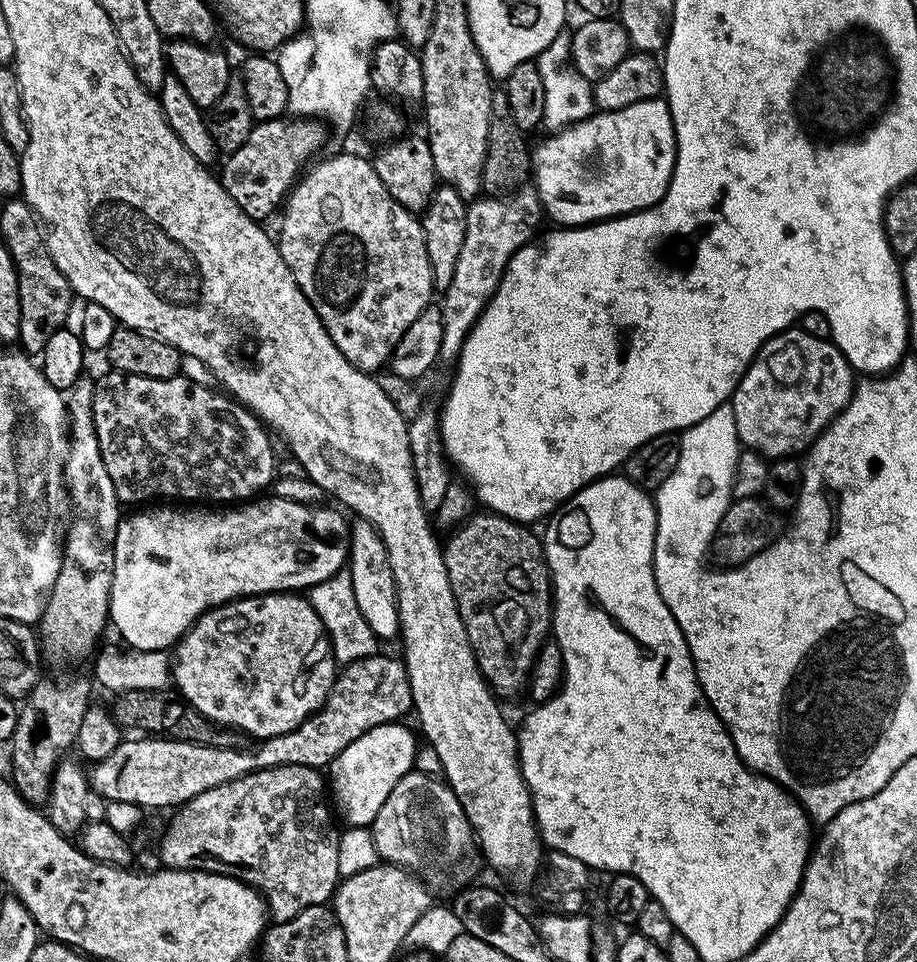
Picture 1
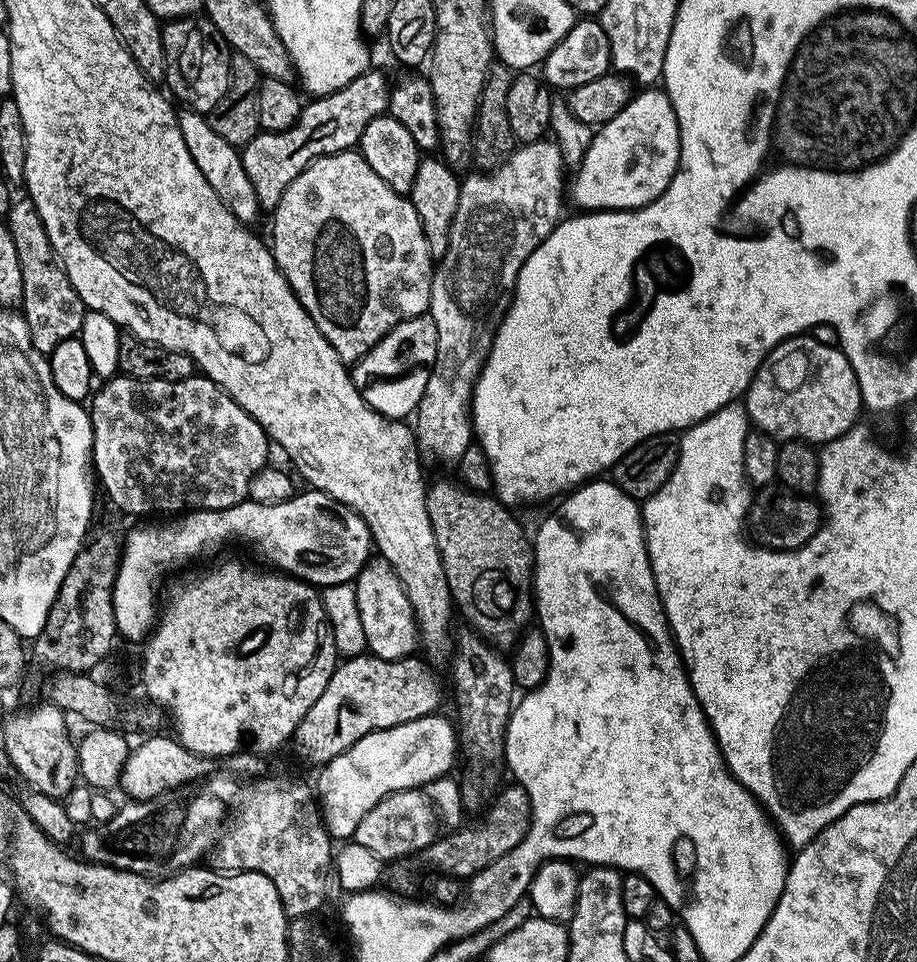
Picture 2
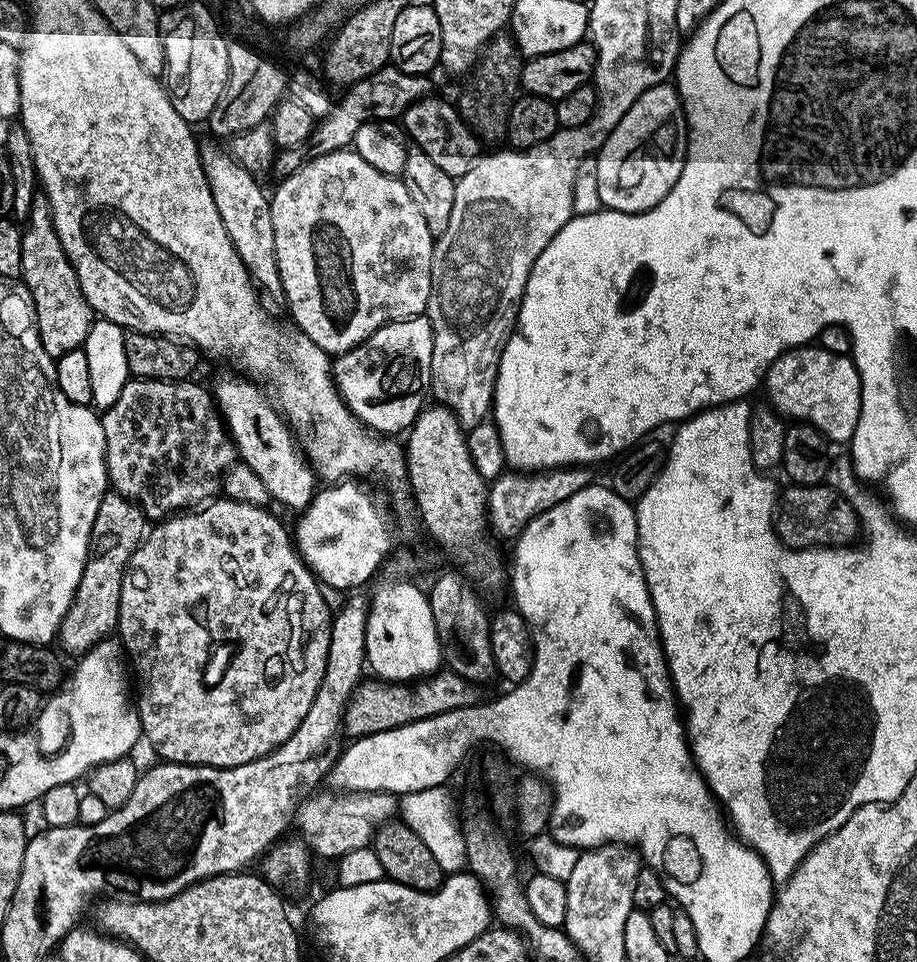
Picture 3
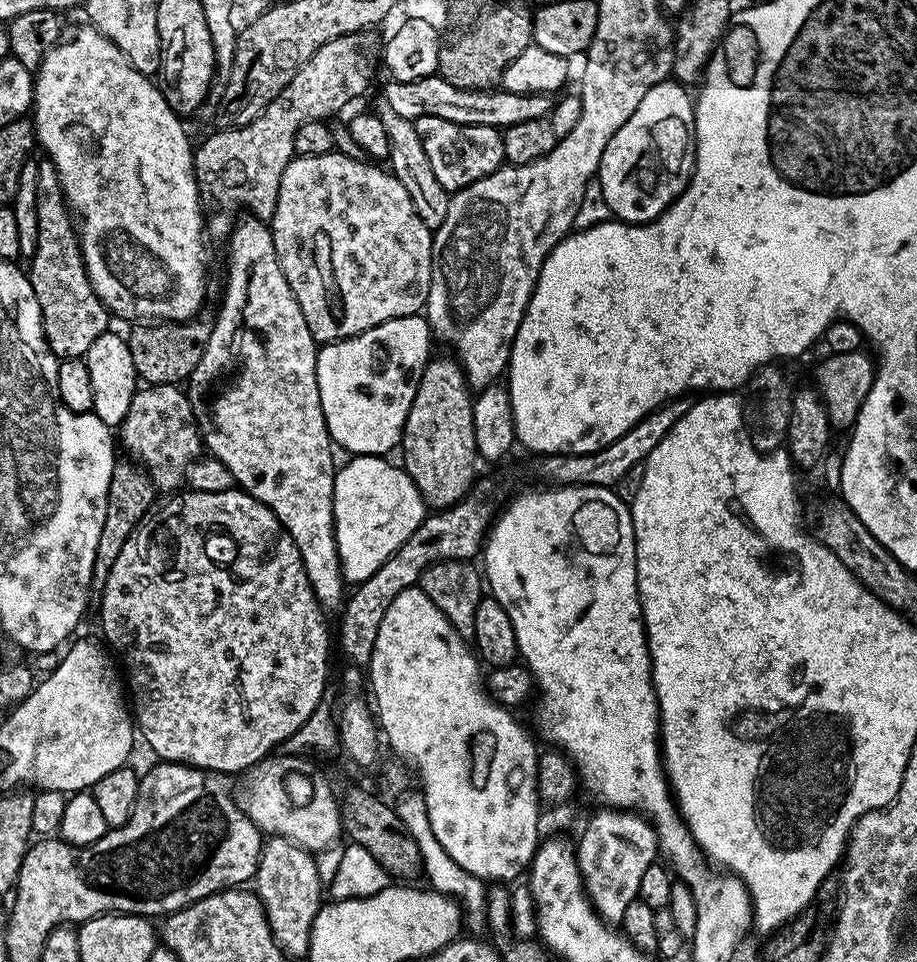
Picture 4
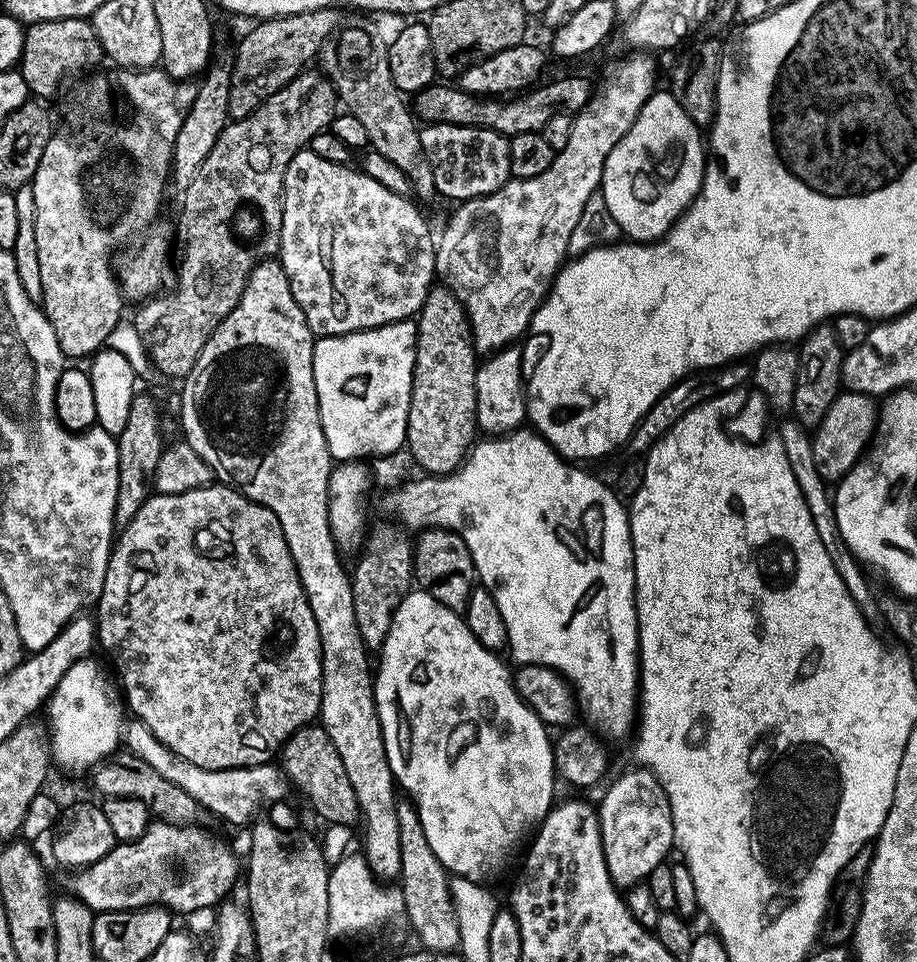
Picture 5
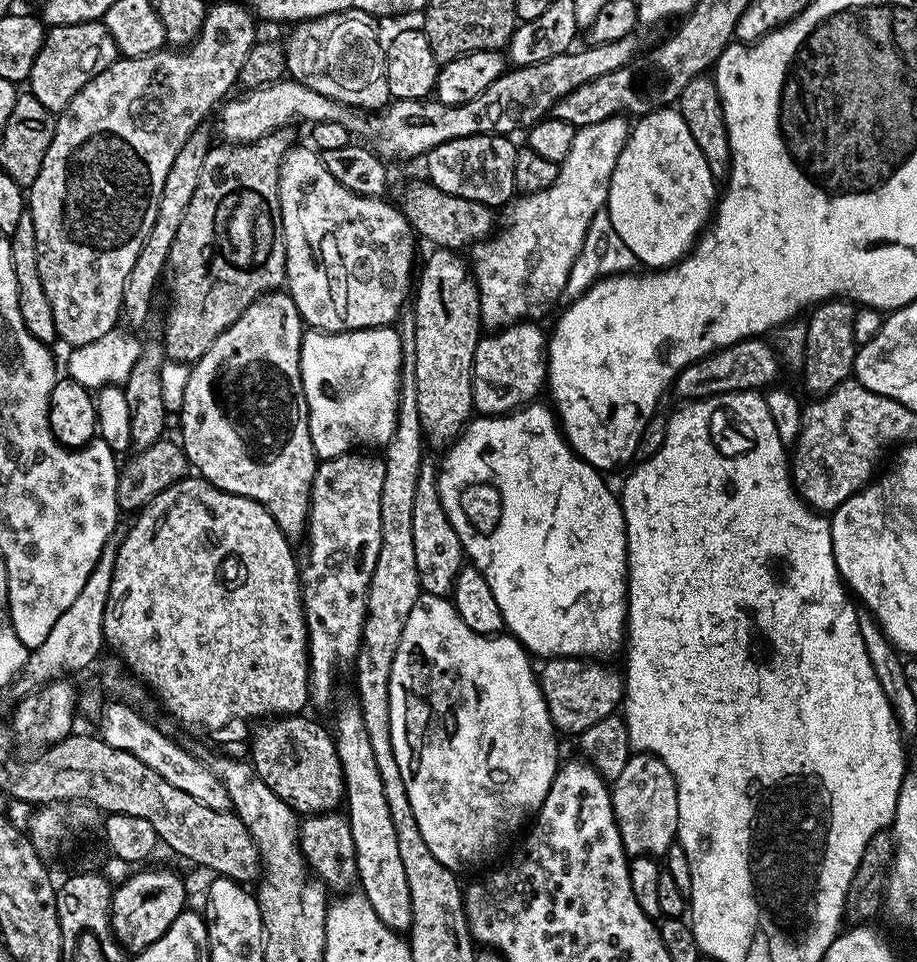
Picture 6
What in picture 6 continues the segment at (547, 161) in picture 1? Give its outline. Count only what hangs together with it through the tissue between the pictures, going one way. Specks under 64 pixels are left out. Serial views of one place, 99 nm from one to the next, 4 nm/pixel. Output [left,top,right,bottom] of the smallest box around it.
[606,106,718,269]

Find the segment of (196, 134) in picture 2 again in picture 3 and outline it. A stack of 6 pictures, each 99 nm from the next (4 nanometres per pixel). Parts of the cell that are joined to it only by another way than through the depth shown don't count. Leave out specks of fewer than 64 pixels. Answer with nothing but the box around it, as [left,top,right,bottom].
[200,143,280,293]

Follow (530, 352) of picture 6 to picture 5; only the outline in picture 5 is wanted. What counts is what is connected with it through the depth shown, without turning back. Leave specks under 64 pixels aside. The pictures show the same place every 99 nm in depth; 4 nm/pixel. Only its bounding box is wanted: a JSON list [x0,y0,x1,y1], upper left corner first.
[476,346,528,436]

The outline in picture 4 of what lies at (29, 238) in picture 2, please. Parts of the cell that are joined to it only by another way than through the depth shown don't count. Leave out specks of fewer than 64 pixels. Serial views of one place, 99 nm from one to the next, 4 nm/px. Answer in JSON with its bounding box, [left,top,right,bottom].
[26,158,110,360]

